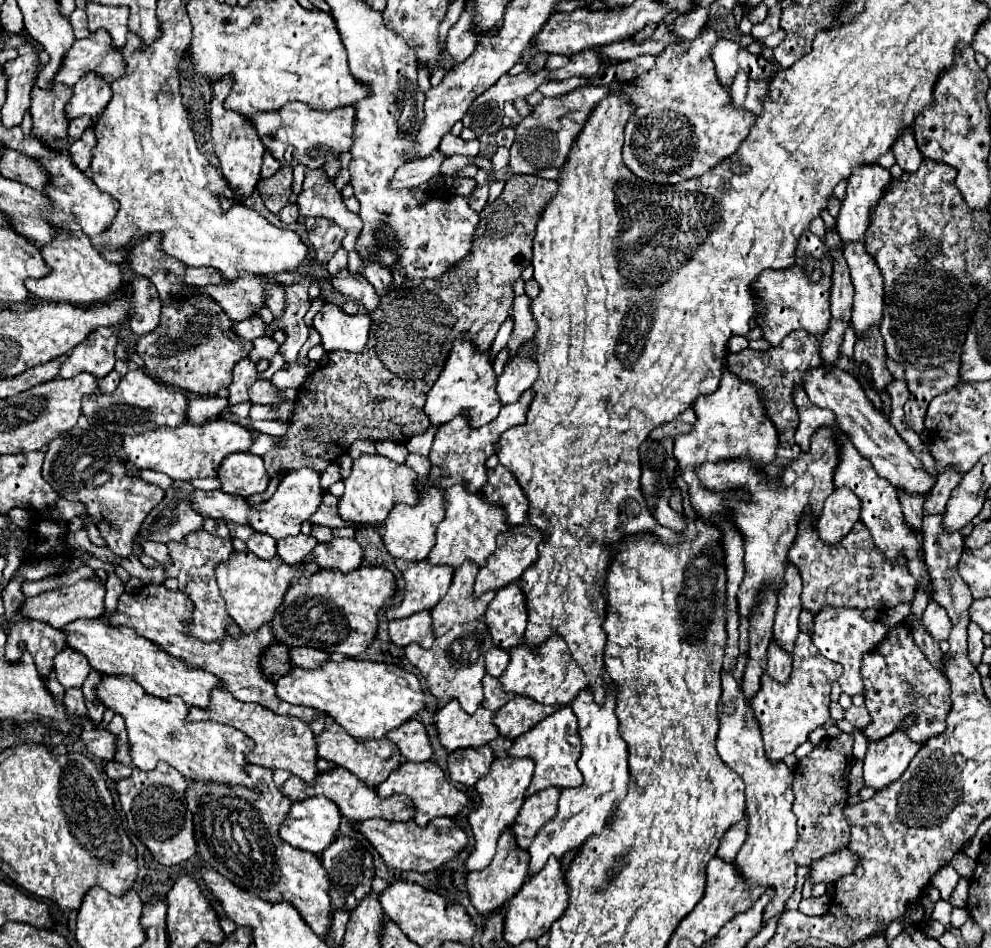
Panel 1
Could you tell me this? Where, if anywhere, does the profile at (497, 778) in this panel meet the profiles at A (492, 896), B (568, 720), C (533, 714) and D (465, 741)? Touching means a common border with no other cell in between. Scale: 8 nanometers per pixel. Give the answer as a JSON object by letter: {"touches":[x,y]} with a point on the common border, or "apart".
{"A":{"touches":[494,854]},"B":{"touches":[532,772]},"C":"apart","D":"apart"}

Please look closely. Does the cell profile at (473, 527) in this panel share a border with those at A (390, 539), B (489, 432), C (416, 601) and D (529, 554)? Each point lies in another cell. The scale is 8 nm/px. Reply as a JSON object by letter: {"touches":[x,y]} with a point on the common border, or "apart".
{"A":{"touches":[438,524]},"B":{"touches":[464,487]},"C":{"touches":[440,564]},"D":{"touches":[495,547]}}

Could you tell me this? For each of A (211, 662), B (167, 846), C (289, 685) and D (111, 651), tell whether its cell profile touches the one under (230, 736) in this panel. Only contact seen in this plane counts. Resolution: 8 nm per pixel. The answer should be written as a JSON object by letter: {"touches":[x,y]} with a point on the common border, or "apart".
{"A":"apart","B":{"touches":[132,759]},"C":"apart","D":{"touches":[144,690]}}

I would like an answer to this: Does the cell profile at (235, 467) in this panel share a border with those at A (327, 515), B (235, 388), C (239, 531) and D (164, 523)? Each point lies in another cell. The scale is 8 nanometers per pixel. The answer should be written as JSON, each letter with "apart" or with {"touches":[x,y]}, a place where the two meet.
{"A":"apart","B":"apart","C":"apart","D":"apart"}

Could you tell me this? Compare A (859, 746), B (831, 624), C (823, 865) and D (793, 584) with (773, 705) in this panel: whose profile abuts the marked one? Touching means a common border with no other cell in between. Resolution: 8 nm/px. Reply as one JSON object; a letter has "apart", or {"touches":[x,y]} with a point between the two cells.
{"A":"apart","B":{"touches":[827,658]},"C":"apart","D":{"touches":[795,643]}}

